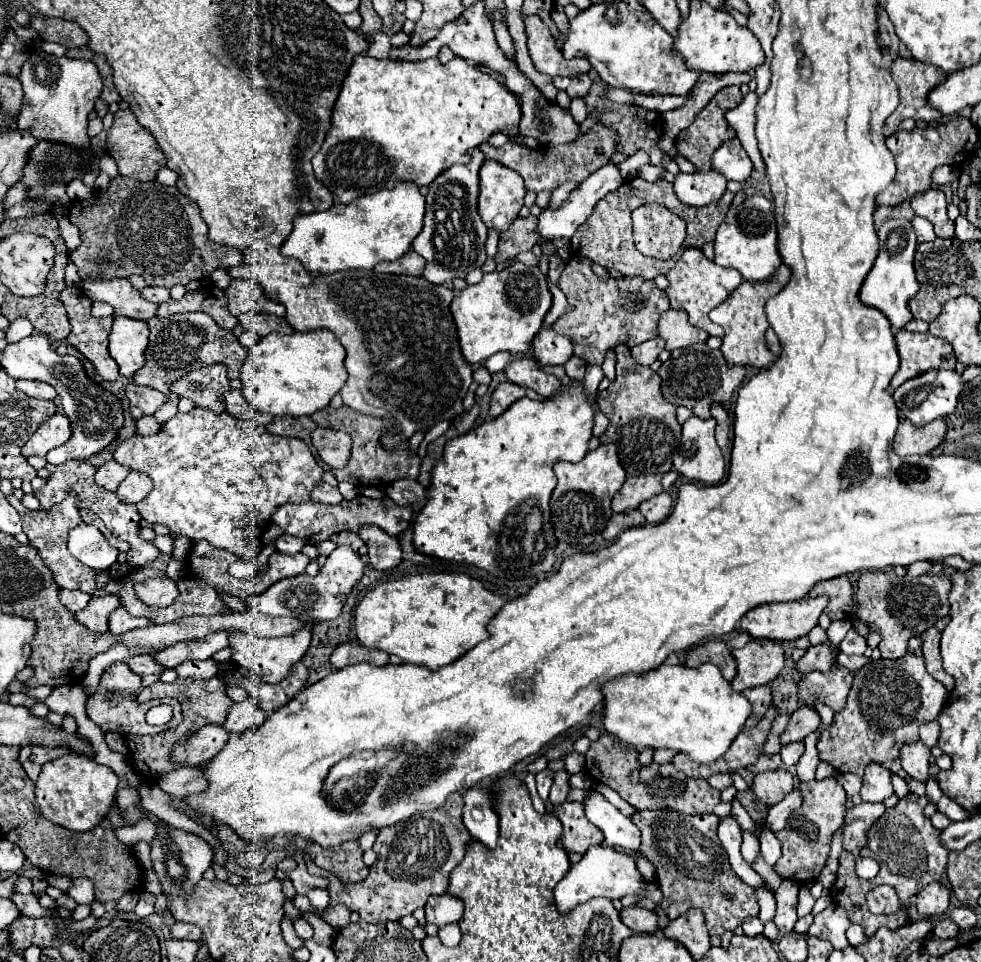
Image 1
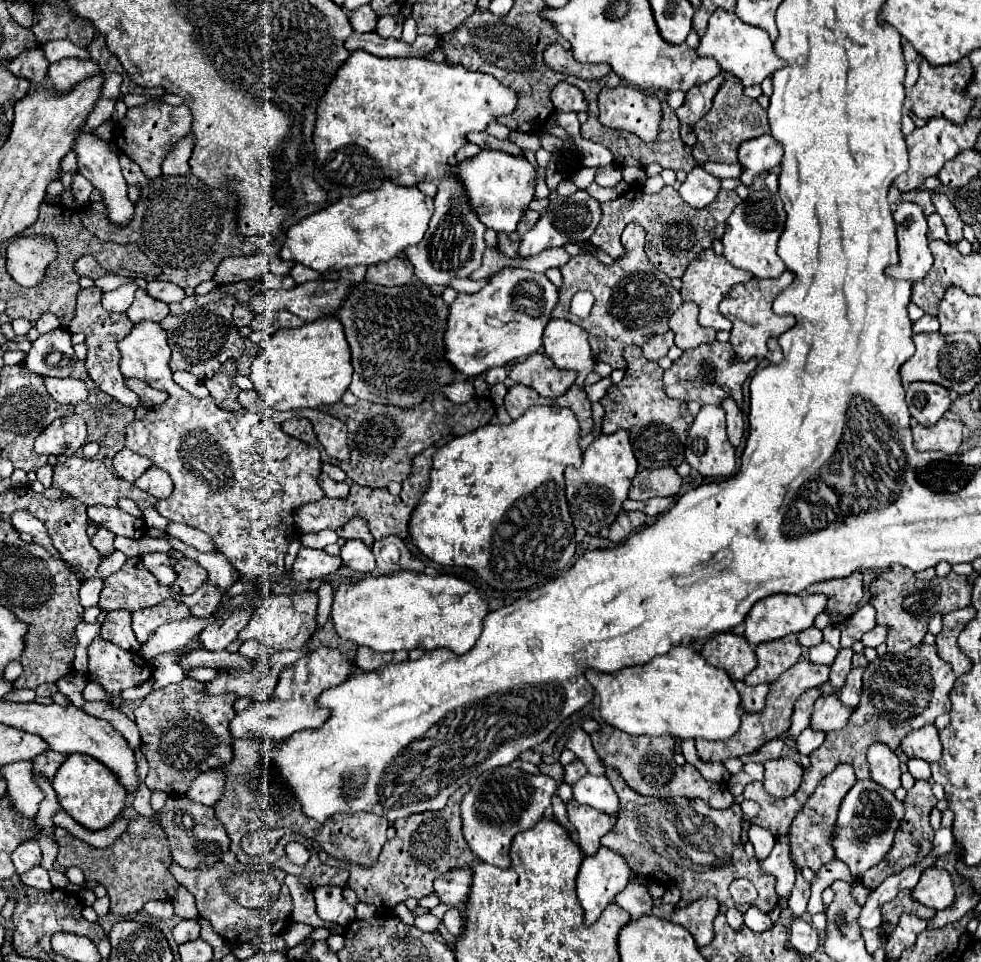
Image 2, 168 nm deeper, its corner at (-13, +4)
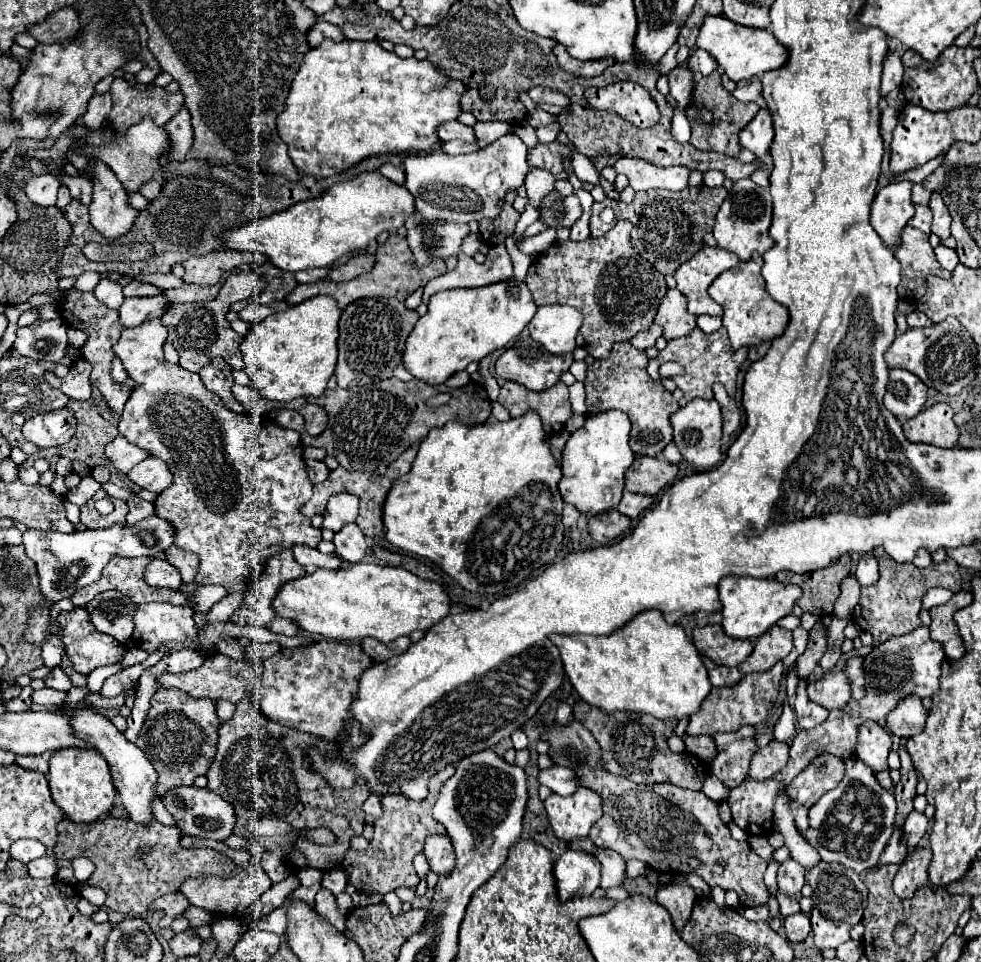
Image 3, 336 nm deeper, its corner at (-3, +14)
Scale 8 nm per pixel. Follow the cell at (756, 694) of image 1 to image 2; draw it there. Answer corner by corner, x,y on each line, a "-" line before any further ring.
741,680
733,682
739,696
741,696
741,708
747,712
759,712
765,706
765,696
769,692
769,684
759,684
759,686
747,686

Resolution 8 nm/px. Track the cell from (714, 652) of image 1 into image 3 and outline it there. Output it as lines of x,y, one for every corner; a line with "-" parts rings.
709,624
703,628
695,628
693,632
693,644
697,650
713,660
715,664
723,666
739,666
747,660
747,656
753,650
751,640
737,640
723,632
719,624

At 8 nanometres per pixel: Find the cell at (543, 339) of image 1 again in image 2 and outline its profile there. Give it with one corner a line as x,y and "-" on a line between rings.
551,318
543,332
543,346
547,356
557,364
557,368
575,370
579,374
575,384
583,388
585,378
595,364
587,332
573,322

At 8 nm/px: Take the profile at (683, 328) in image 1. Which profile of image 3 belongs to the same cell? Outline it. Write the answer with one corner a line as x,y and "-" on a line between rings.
677,288
669,290
655,314
655,322
663,328
663,336
667,340
691,334
691,330
697,326
695,320
697,318
687,312
687,298

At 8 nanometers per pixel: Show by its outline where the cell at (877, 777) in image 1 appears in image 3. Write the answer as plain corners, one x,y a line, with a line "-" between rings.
863,722
859,726
857,756
873,770
887,770
887,754
891,750
891,736
875,722

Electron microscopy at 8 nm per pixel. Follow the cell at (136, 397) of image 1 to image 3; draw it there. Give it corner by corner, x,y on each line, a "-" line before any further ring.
115,358
113,360
113,370
111,370
111,376
119,382
119,384
125,384
125,386
129,386
129,388
133,388
135,386
135,382
127,376
127,372
123,370
123,364
119,362
119,358

